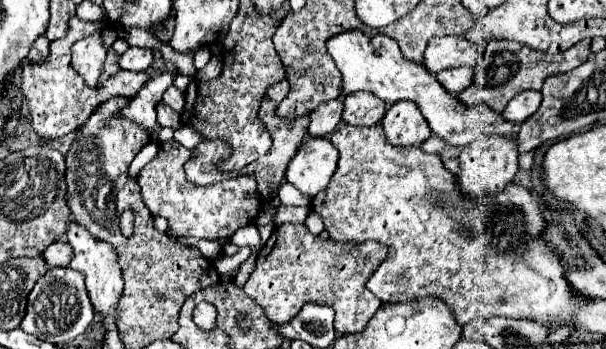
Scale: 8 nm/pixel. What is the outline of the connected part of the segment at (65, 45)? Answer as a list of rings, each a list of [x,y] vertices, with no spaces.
[[[74,16],[69,20],[68,36],[50,44],[50,56],[46,62],[22,66],[22,74],[20,74],[22,86],[20,88],[28,100],[28,108],[32,114],[32,128],[36,130],[36,134],[42,140],[54,140],[54,138],[66,136],[68,132],[74,132],[90,118],[94,108],[98,104],[102,104],[106,98],[112,98],[118,94],[122,97],[132,98],[148,82],[150,76],[146,72],[118,70],[114,76],[111,76],[104,84],[100,84],[98,88],[86,86],[82,76],[70,64],[70,46],[74,42],[100,31],[101,28],[98,21],[86,22]]]

